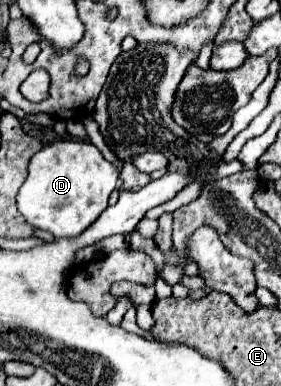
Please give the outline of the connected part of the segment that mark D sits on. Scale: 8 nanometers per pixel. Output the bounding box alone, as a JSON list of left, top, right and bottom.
[17,140,119,238]

